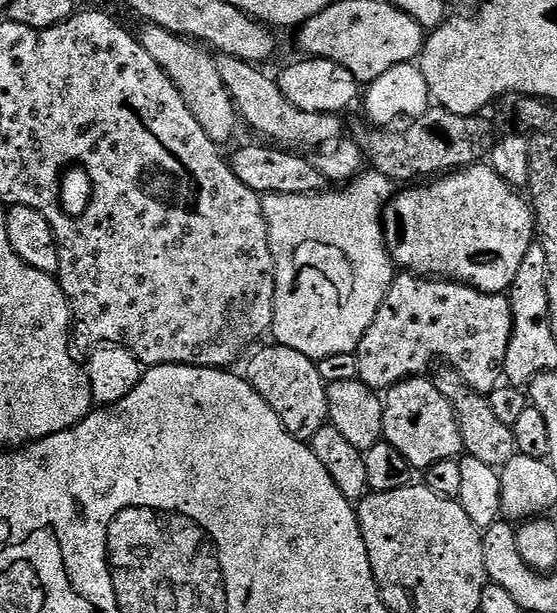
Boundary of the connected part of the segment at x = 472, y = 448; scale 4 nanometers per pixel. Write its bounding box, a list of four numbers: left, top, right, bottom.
[431,365,518,469]

